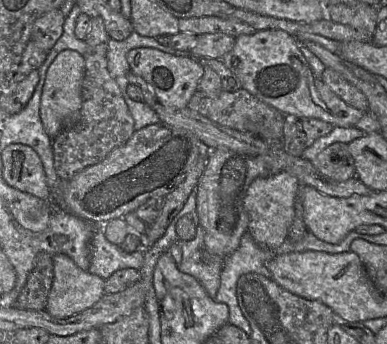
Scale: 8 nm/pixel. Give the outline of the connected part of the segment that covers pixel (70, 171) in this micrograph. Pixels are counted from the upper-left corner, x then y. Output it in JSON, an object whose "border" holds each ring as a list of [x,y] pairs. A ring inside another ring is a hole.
{"border":[[[100,16],[92,18],[90,31],[84,40],[90,52],[84,55],[82,106],[74,121],[53,139],[54,166],[61,181],[70,180],[83,169],[100,163],[135,132],[134,119],[117,82],[107,68],[107,43],[110,37]]]}

